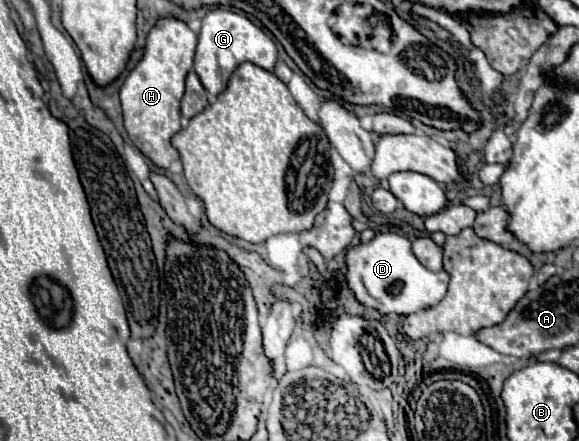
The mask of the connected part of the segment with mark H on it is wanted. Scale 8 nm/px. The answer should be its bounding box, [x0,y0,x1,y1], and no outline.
[120,18,196,170]

